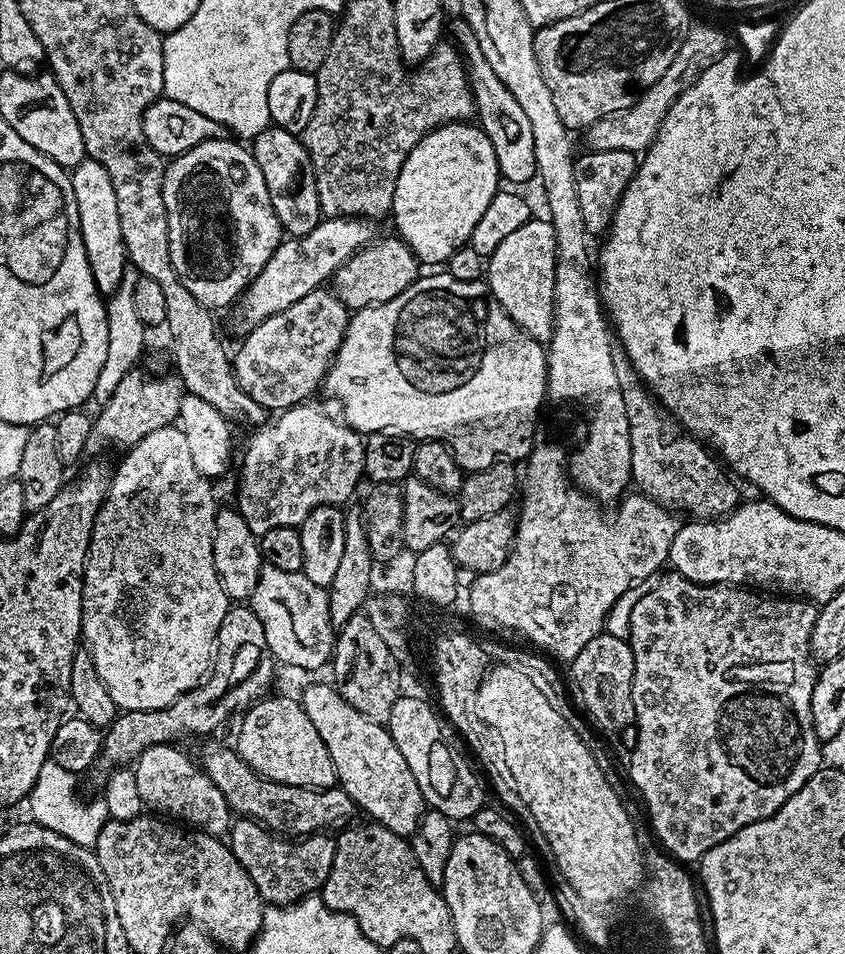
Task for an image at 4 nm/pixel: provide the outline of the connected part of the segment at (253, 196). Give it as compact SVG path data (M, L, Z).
M229 138L226 140L207 140L194 146L194 150L186 150L186 154L171 157L164 170L164 201L170 226L170 262L178 274L182 286L186 286L186 290L190 290L190 294L194 294L194 298L198 298L198 302L202 302L213 310L224 307L227 309L229 306L235 305L240 293L264 269L266 262L270 262L270 254L274 254L274 250L280 245L282 239L282 229L274 214L274 206L270 202L270 190L266 190L262 170L258 170L258 162L254 162L251 151L243 143Z

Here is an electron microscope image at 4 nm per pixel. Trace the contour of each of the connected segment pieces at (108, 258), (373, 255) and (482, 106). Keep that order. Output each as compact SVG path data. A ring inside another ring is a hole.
M87 158L78 167L71 169L70 175L74 186L74 202L78 202L82 246L86 246L86 258L94 274L96 291L101 294L117 292L124 277L126 257L122 222L118 222L118 197L114 194L114 182L110 182L110 174L106 174L100 162Z
M389 234L385 240L373 239L362 250L358 250L333 274L330 281L331 291L350 310L369 308L390 298L398 298L406 286L410 286L421 275L422 265L412 253L407 242L395 234Z
M456 18L453 24L451 21L450 36L451 32L453 38L456 39L454 41L455 47L468 69L468 83L472 85L472 99L476 101L475 115L478 117L479 127L484 129L486 138L490 138L490 142L494 146L494 154L498 158L500 175L507 183L508 180L512 183L509 185L520 186L516 184L524 184L528 179L533 179L536 176L534 134L530 134L530 122L526 118L526 113L522 111L522 106L518 106L514 94L510 94L510 90L506 90L506 86L502 86L502 78L498 78L498 74L494 74L494 70L490 70L490 62L486 62L486 54L482 54L482 46L478 46L478 38L474 34L474 30L470 30L468 23L462 18Z

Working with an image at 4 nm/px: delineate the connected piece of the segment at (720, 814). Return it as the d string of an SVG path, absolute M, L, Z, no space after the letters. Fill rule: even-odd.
M675 570L669 571L669 576L663 576L655 581L657 584L652 589L649 587L645 591L642 598L638 598L638 606L634 606L634 614L630 614L627 641L632 645L634 654L632 697L636 715L634 721L636 749L628 760L626 776L630 784L632 779L633 786L640 791L640 796L648 807L648 816L652 819L652 828L656 831L657 838L669 848L667 851L677 861L698 862L707 852L714 850L716 846L726 842L746 826L775 814L792 795L802 790L808 779L822 767L820 761L822 744L816 739L816 731L812 726L812 695L818 668L808 650L818 608L817 605L799 598L767 600L766 597L759 596L764 594L744 586L691 584Z

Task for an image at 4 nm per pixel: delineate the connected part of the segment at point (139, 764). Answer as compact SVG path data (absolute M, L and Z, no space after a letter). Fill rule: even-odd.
M153 744L135 761L133 773L143 807L151 813L181 822L211 836L225 835L231 827L232 811L218 786L200 766L175 745Z

